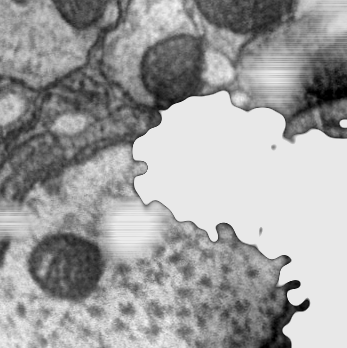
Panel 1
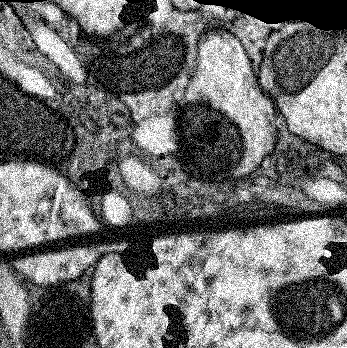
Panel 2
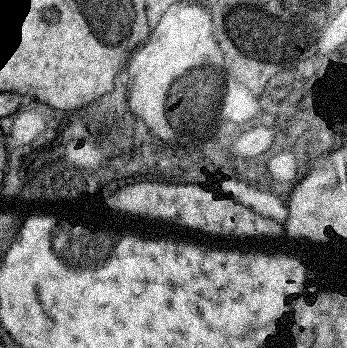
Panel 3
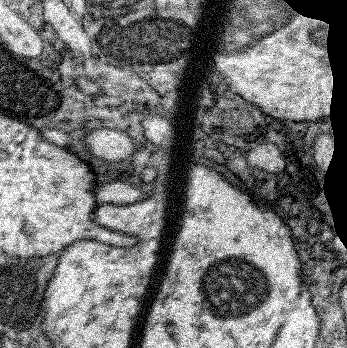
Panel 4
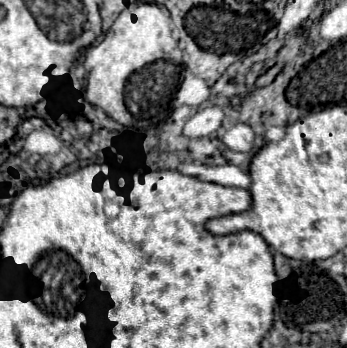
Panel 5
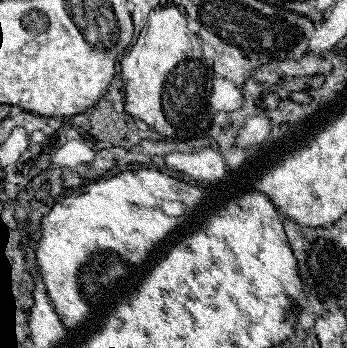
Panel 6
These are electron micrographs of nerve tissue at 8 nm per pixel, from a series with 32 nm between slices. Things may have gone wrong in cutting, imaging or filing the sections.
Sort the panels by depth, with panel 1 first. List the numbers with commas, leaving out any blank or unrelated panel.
1, 2, 3, 5, 4, 6

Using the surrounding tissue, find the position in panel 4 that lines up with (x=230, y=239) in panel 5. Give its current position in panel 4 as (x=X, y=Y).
(x=109, y=250)

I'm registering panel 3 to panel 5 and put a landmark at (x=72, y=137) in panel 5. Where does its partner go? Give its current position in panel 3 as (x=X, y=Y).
(x=111, y=152)

